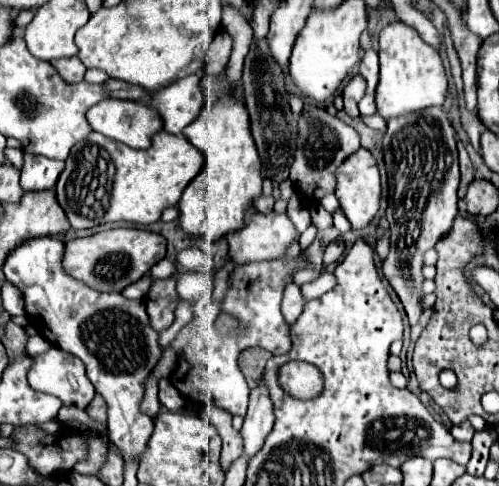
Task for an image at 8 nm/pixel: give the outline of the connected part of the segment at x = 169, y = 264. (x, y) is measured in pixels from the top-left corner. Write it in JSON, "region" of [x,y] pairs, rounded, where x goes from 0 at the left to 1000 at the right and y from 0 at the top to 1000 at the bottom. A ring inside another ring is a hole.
{"region":[[[327,533],[327,537],[319,537],[319,545],[311,545],[307,553],[303,553],[303,566],[307,570],[319,570],[319,574],[327,574],[327,570],[343,570],[343,566],[351,566],[351,558],[355,558],[355,549],[351,549],[351,541],[343,537],[343,533]]]}

